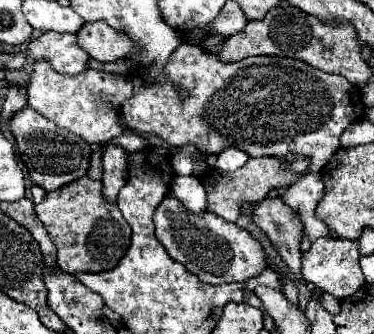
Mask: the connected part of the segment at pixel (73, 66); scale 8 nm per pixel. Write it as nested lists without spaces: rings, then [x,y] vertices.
[[[46,31],[38,39],[34,39],[28,47],[32,59],[48,59],[58,73],[76,75],[86,69],[86,61],[90,59],[76,45],[76,35],[72,33],[56,33]]]

